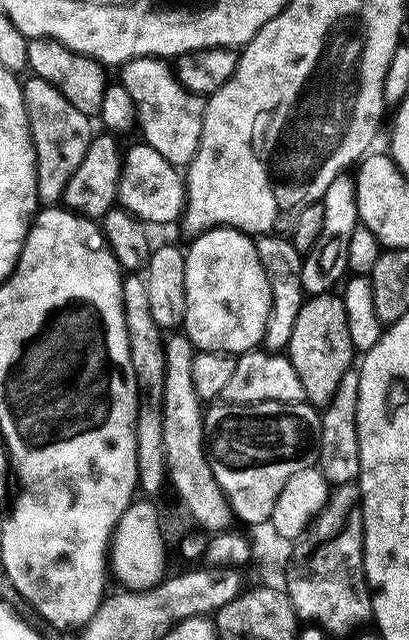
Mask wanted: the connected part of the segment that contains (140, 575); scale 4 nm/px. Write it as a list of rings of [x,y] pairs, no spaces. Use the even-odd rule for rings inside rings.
[[[140,500],[131,503],[130,509],[119,518],[108,553],[113,579],[115,576],[122,583],[119,585],[123,589],[135,592],[145,592],[157,587],[168,572],[166,540],[162,537],[162,520],[158,517],[157,510],[148,501]]]

